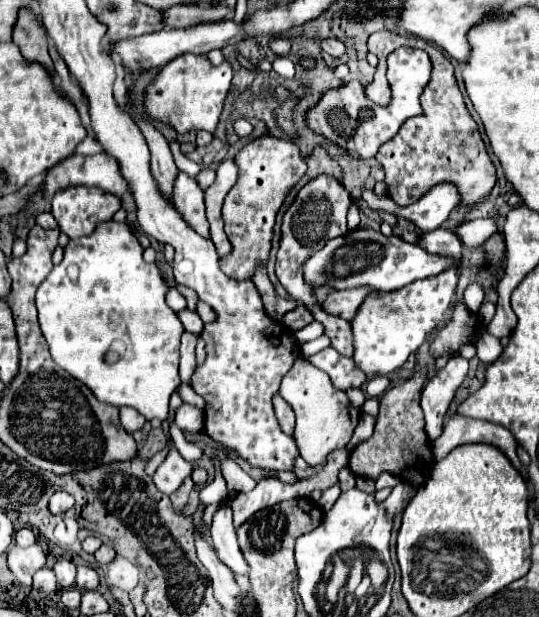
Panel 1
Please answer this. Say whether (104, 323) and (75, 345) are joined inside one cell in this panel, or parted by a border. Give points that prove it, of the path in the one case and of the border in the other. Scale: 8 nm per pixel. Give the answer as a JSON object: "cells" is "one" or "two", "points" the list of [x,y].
{"cells":"one","points":[[89,333]]}

